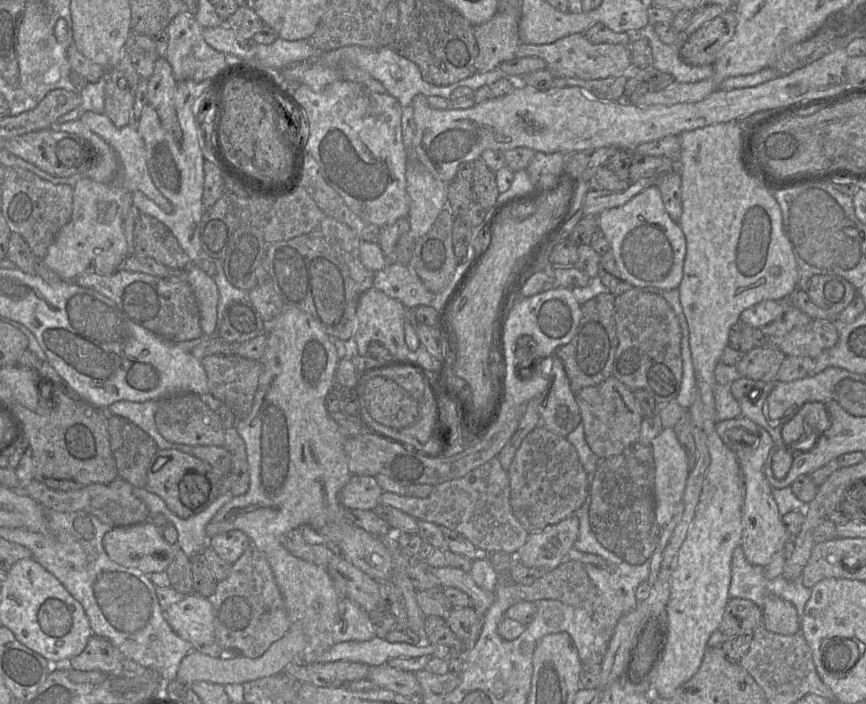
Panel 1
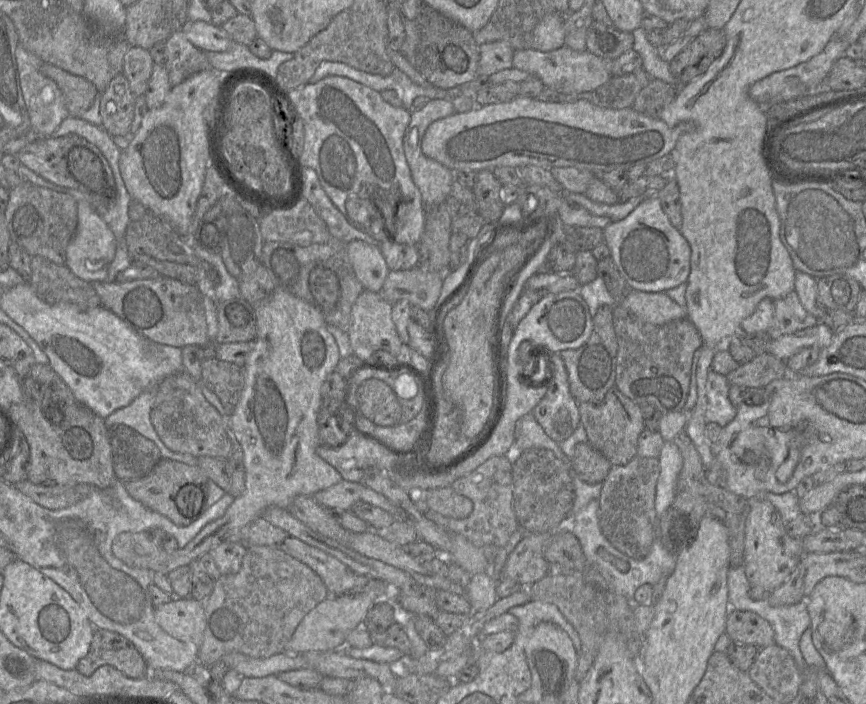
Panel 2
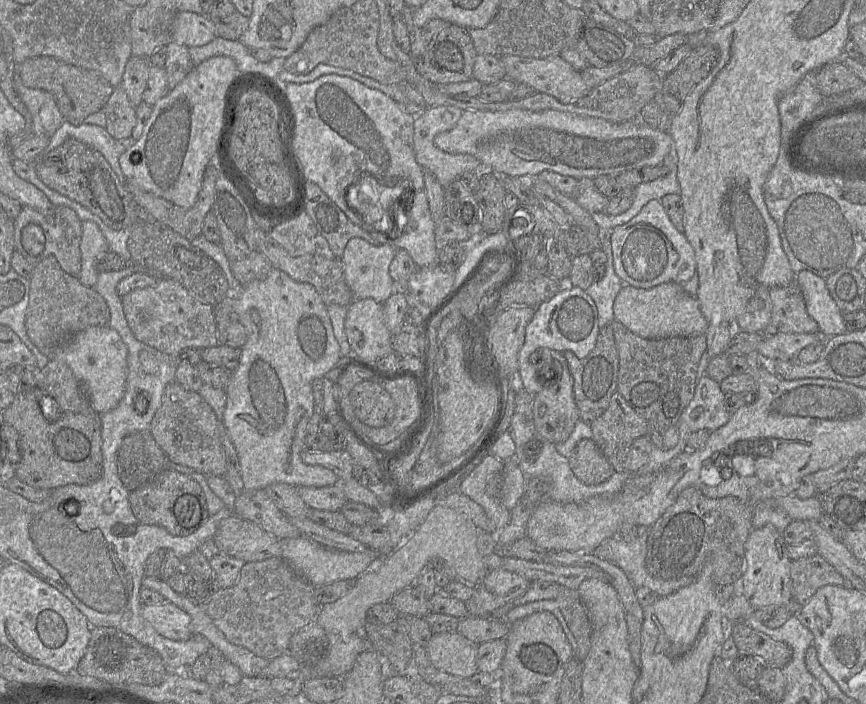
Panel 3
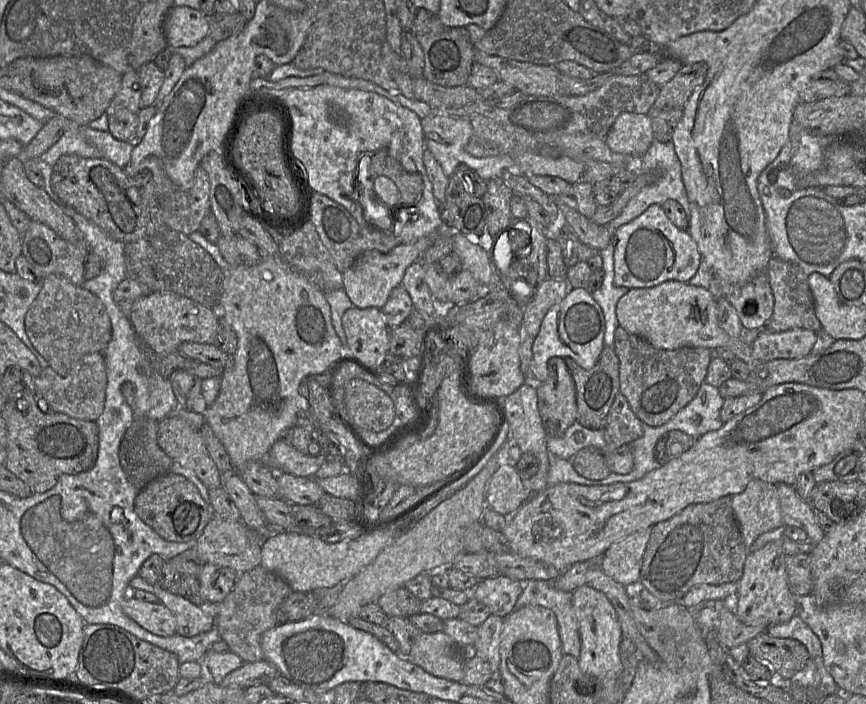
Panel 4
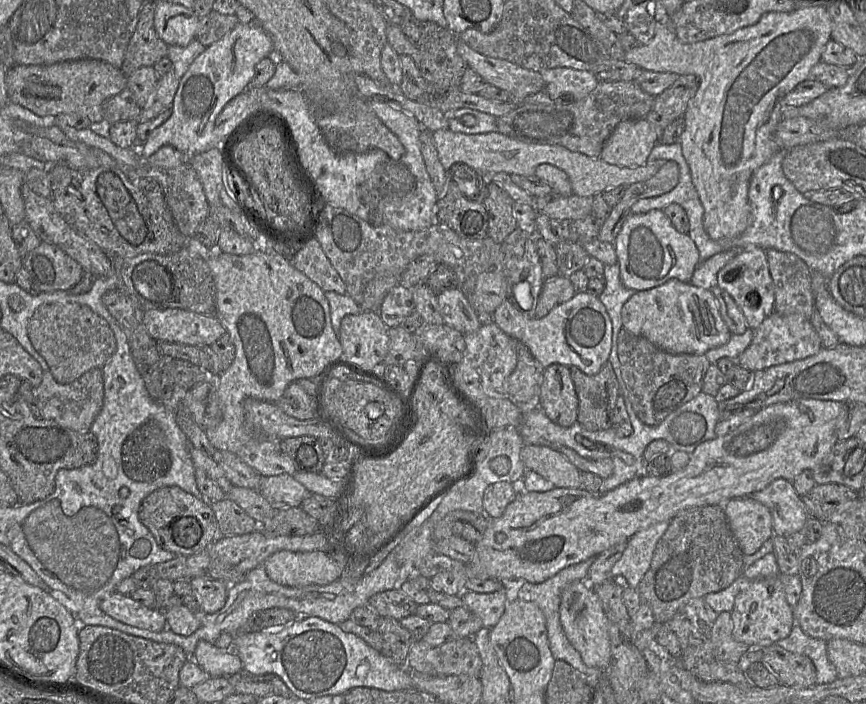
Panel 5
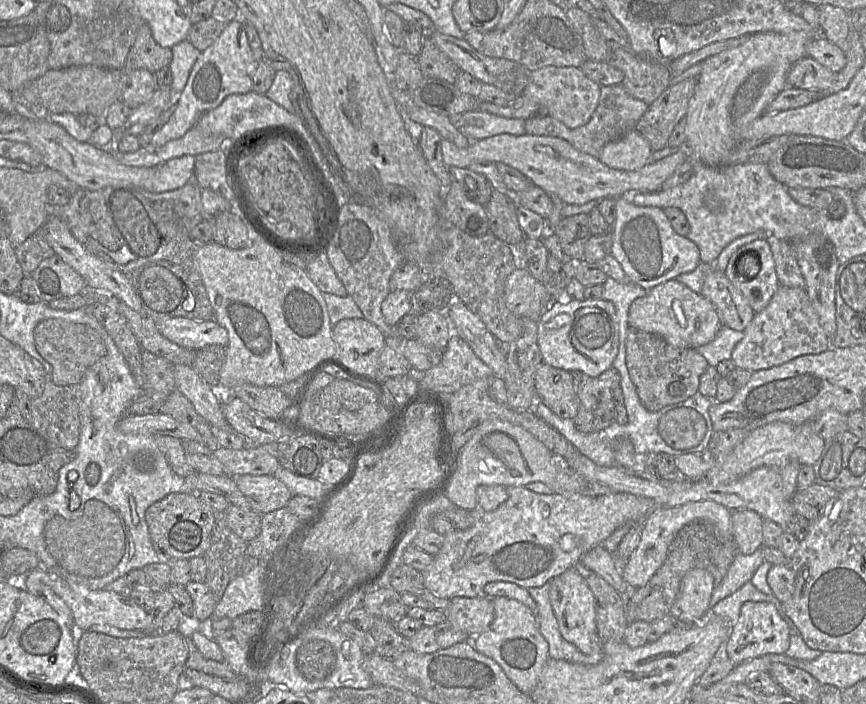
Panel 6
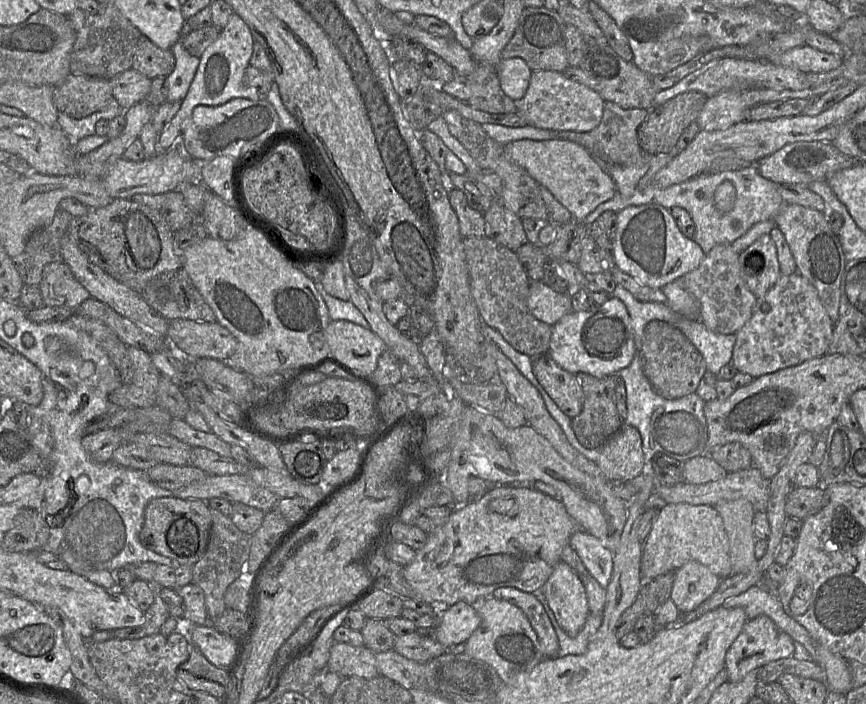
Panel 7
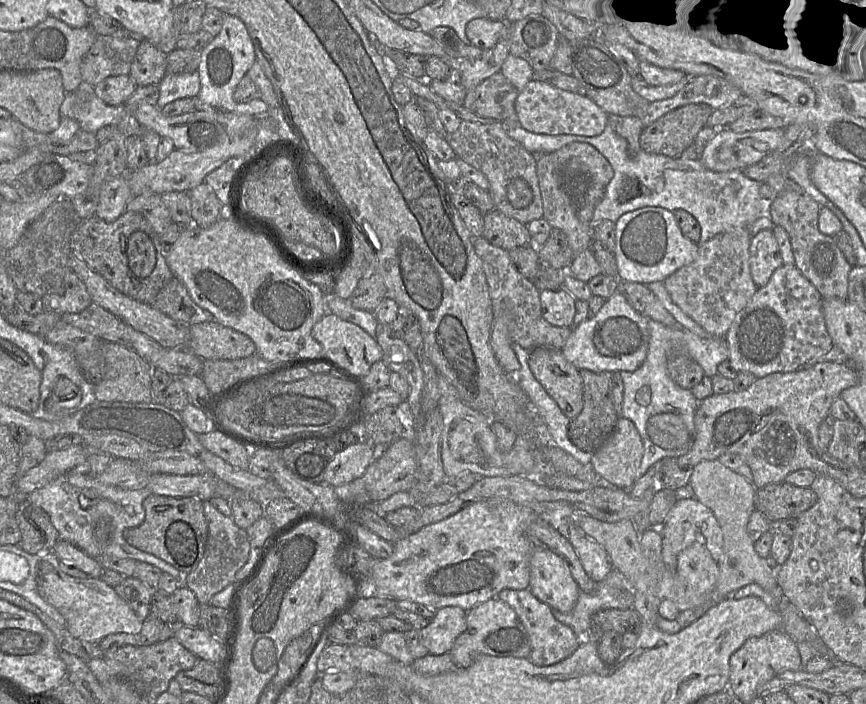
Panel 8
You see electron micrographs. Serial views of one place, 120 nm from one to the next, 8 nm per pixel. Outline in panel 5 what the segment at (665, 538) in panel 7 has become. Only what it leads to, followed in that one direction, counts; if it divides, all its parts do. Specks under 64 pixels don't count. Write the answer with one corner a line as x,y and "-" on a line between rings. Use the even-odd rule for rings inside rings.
670,521
655,523
629,538
622,556
612,567
609,578
624,588
637,589
651,565
657,542
669,524

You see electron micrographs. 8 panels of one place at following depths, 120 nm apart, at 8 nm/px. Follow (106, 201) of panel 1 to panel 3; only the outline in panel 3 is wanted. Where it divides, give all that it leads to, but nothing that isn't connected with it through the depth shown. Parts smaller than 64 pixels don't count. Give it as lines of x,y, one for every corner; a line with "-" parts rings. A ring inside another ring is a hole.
82,221
80,251
81,271
78,279
84,286
94,287
99,276
97,265
109,251
109,246
99,226
93,221

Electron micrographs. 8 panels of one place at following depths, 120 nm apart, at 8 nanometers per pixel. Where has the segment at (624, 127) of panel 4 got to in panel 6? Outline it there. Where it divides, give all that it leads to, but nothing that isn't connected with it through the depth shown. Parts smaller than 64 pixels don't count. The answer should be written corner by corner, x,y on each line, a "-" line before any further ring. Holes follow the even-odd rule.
636,130
608,143
599,160
606,166
622,171
636,171
647,163
652,153
649,142

